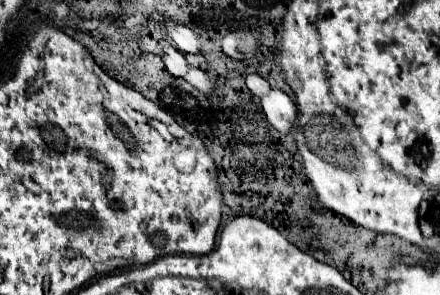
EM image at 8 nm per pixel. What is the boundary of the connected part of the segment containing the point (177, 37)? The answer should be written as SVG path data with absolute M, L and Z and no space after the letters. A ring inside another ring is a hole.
M171 22L169 24L169 36L173 38L175 46L183 52L191 52L191 54L197 54L199 52L199 42L197 42L197 36L187 28L187 26L181 26L177 22Z

